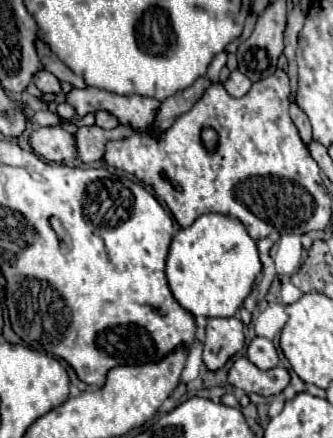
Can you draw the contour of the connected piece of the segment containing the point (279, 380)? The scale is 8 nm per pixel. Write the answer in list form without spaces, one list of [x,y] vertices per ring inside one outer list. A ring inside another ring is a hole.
[[[245,356],[233,362],[227,378],[235,388],[243,388],[245,392],[253,392],[259,396],[281,394],[291,382],[291,376],[285,366],[261,370],[255,364],[251,364]]]

